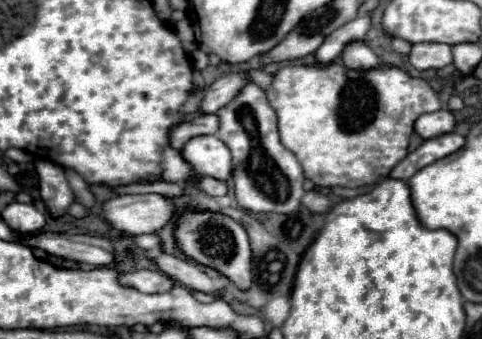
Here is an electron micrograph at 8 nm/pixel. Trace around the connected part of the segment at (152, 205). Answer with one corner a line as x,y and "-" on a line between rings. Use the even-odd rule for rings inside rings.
155,193
117,195
105,203
105,221
127,235
157,233
173,219
173,215
173,201

